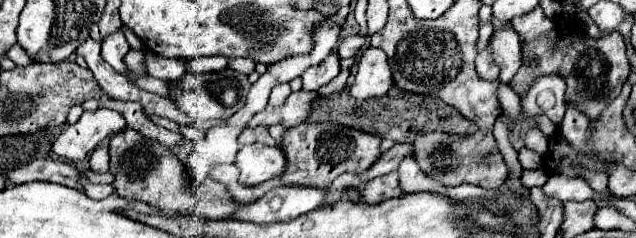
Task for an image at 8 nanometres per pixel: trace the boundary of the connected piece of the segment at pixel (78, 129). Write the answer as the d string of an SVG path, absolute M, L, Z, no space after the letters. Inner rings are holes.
M99 106L93 112L83 112L79 122L67 126L67 130L53 142L53 152L65 156L65 160L79 162L97 148L99 142L125 130L125 118L121 112Z

